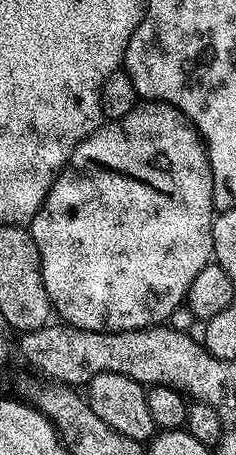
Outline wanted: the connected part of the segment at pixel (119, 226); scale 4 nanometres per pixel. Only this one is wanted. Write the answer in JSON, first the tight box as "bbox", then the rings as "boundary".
{"bbox":[27,100,214,333],"boundary":[[[142,100],[123,119],[105,121],[90,137],[71,155],[71,159],[55,179],[51,191],[43,199],[39,211],[35,214],[27,228],[39,247],[41,260],[41,274],[43,287],[47,287],[49,303],[54,314],[57,313],[62,322],[74,325],[87,331],[103,331],[104,333],[118,333],[132,329],[151,329],[161,327],[168,322],[176,309],[182,308],[188,298],[191,283],[195,283],[195,275],[203,271],[214,260],[213,255],[213,172],[209,162],[209,153],[205,149],[200,133],[190,125],[174,105],[165,101]]]}

